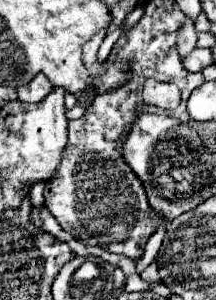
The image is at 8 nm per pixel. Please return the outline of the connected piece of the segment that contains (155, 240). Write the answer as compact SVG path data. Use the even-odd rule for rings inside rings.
M167 223L161 225L161 227L159 227L151 237L149 237L149 241L147 241L147 245L145 245L145 253L143 253L143 256L138 259L136 263L138 273L141 273L149 264L152 263L153 259L155 259L159 247L161 247L161 243L163 243L165 229L167 229Z

